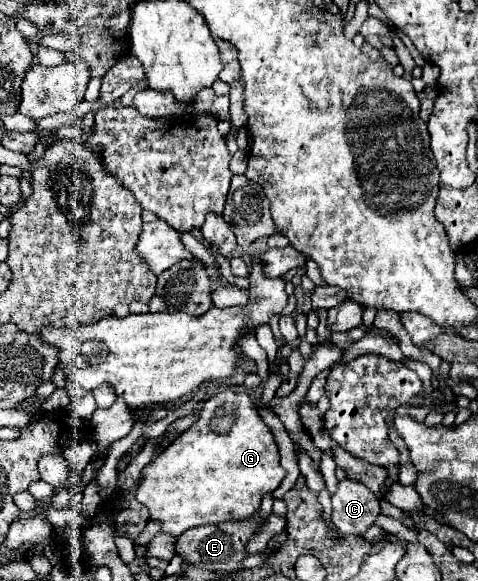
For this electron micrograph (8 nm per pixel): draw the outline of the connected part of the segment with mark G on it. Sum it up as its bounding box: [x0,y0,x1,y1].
[137,390,287,536]

